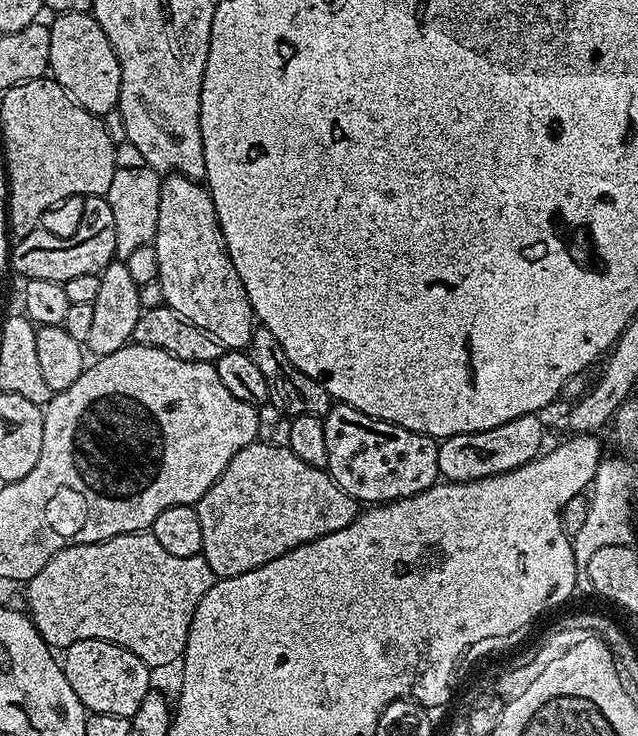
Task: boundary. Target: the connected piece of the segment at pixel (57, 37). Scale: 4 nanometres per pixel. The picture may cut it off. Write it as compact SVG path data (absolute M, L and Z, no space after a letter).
M62 12L50 24L50 69L51 79L57 80L68 96L90 114L103 117L114 111L120 103L122 70L110 46L110 38L98 26L91 12Z

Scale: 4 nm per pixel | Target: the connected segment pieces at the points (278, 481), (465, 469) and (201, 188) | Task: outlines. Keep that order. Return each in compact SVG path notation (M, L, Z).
M259 442L238 450L214 486L202 494L194 507L198 523L202 525L202 554L217 578L246 574L246 570L254 570L306 542L334 534L334 530L342 530L342 526L350 526L358 515L358 501L337 486L325 469L302 462L302 458L288 448Z
M531 412L510 422L502 422L502 426L494 426L490 430L443 437L439 441L438 450L438 470L441 477L448 482L470 482L509 472L536 459L545 447L544 424L540 418L537 413Z
M175 174L165 175L161 179L158 194L158 230L154 243L158 254L158 280L162 286L164 304L178 310L178 314L194 322L194 326L218 338L218 342L222 342L225 349L247 349L254 327L250 298L246 298L246 286L242 286L242 278L238 278L238 270L234 270L234 262L228 253L218 214L214 210L212 193L203 183Z

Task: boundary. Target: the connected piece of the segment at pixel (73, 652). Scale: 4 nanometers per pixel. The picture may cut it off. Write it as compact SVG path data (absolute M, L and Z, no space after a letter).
M105 640L74 642L63 649L62 665L71 689L89 713L118 714L131 718L134 710L142 706L142 698L146 698L146 694L153 687L153 673L142 662L142 658Z

